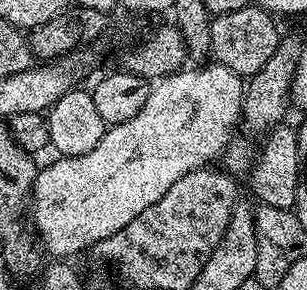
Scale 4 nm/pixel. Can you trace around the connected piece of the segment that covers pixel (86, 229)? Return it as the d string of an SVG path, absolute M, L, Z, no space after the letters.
M210 63L204 69L184 68L178 73L170 73L168 77L162 78L152 88L149 99L145 103L145 107L141 107L141 111L137 111L137 115L133 115L133 119L125 119L125 123L110 126L107 134L101 139L101 143L97 143L97 147L93 147L93 151L85 151L85 155L73 155L72 157L56 156L55 161L51 161L47 166L40 168L35 174L35 186L31 189L31 204L29 206L30 216L33 218L35 232L38 233L40 242L48 254L51 253L55 259L71 259L67 257L75 257L78 253L94 250L97 243L101 243L105 239L109 239L109 235L117 235L117 231L121 231L121 227L125 227L129 223L133 223L133 219L137 219L137 215L141 215L141 211L145 211L145 207L153 207L153 203L157 203L157 199L161 199L161 195L165 195L165 191L169 191L169 187L173 187L173 183L177 183L177 179L181 179L185 175L189 175L198 169L208 168L215 160L222 155L227 149L227 144L231 141L231 136L235 133L235 124L239 125L243 115L243 94L245 92L244 78L238 77L233 71L229 71L229 67L218 63Z

